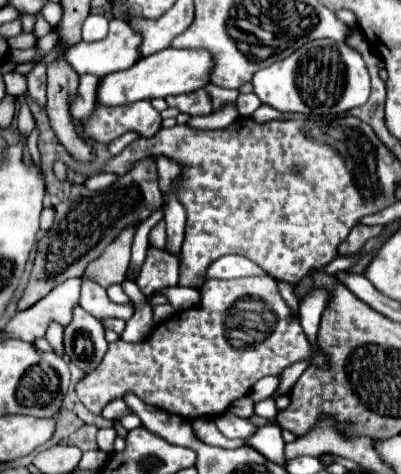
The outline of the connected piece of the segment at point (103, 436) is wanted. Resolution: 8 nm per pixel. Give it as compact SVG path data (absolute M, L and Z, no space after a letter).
M100 428L96 438L98 438L98 448L100 450L104 450L108 454L112 453L112 450L114 450L112 444L114 444L114 438L116 438L116 430L114 428Z

